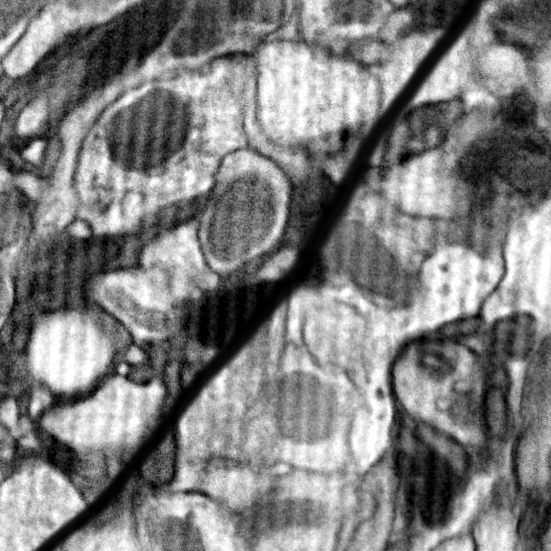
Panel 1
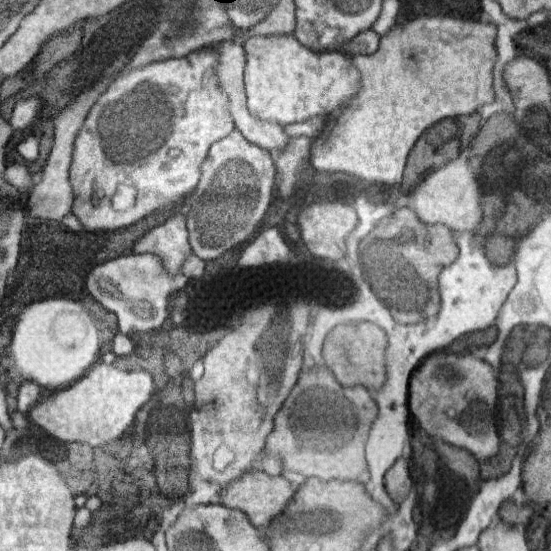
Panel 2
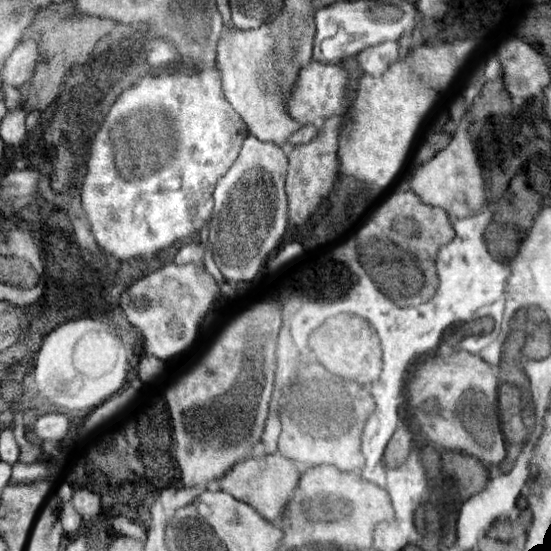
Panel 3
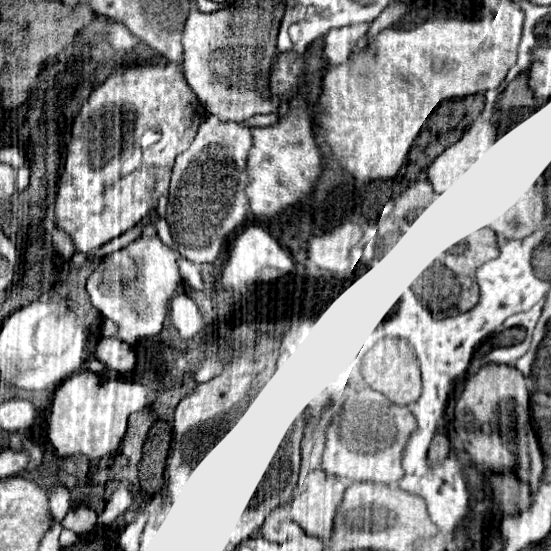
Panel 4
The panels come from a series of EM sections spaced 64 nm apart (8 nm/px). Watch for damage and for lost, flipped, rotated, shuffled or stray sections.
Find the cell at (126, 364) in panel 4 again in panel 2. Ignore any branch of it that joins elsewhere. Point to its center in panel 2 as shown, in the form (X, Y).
(122, 345)

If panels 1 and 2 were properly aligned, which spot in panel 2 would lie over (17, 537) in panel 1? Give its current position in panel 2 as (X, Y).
(3, 526)

